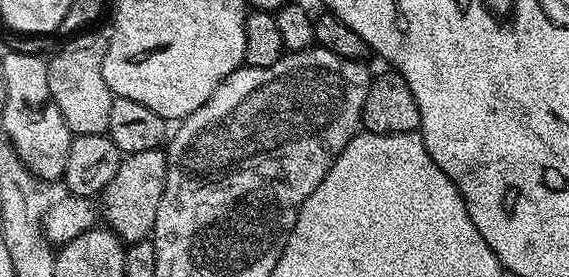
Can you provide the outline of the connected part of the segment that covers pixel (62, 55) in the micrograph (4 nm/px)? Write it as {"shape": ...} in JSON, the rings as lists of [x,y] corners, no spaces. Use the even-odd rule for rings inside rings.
{"shape":[[[90,30],[67,39],[66,45],[54,57],[49,57],[46,66],[50,97],[54,99],[56,106],[60,106],[60,114],[64,114],[64,122],[74,136],[105,136],[109,133],[109,119],[115,95],[108,82],[104,82],[104,54],[110,42],[103,33],[101,36],[94,31],[98,30]]]}

